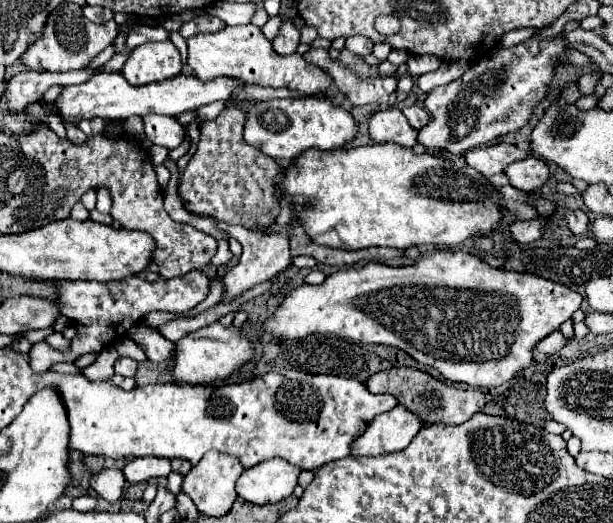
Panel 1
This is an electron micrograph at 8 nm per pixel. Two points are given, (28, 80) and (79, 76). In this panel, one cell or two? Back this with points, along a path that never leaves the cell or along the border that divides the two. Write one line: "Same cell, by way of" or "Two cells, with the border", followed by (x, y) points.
Same cell, by way of (53, 79)

